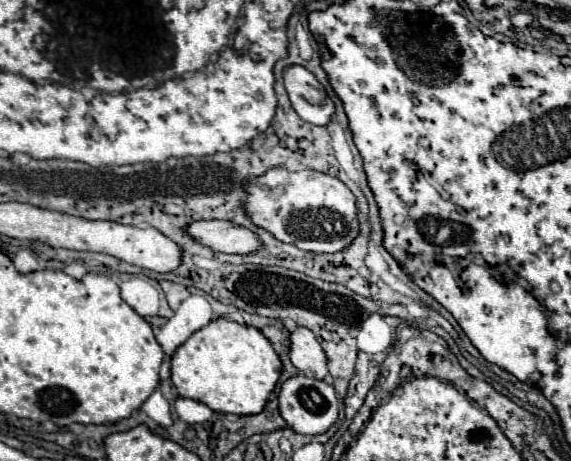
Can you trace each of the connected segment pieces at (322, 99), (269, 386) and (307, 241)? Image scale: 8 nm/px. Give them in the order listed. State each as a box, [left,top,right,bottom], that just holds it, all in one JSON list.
[[284,65,336,127],[172,319,282,415],[246,167,360,253]]

